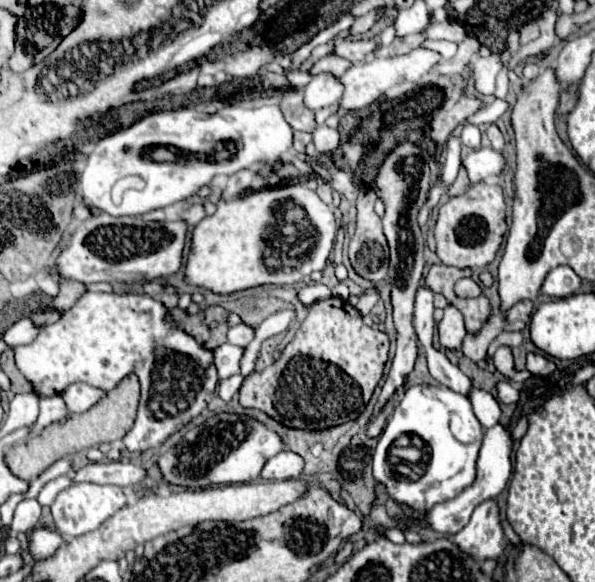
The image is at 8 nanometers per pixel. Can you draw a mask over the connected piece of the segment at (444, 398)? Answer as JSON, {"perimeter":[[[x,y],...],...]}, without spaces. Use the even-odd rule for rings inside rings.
{"perimeter":[[[417,385],[405,391],[405,397],[395,407],[383,433],[379,435],[375,455],[373,455],[373,477],[385,487],[385,493],[397,503],[405,505],[417,513],[429,513],[437,503],[457,497],[465,487],[475,483],[475,463],[481,449],[483,431],[481,423],[473,415],[471,401],[443,385]],[[399,435],[413,437],[415,447],[421,449],[421,459],[413,469],[425,471],[419,479],[395,479],[391,473],[391,463],[387,459],[391,443]]]}

